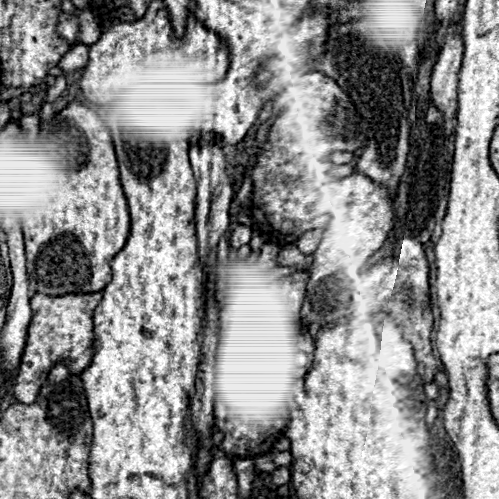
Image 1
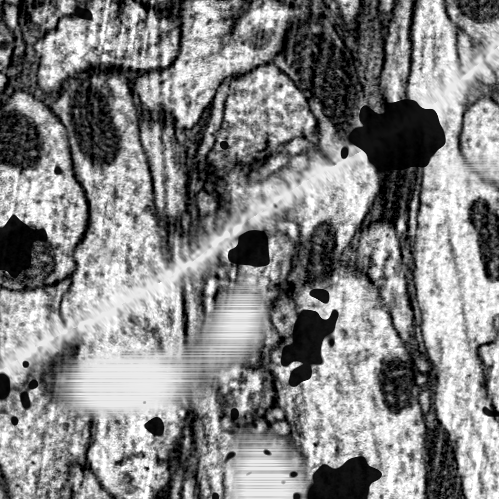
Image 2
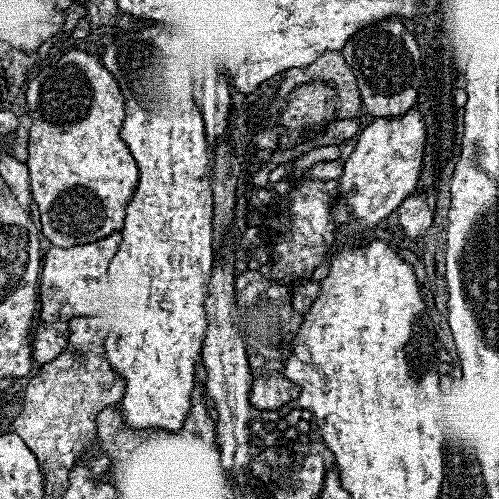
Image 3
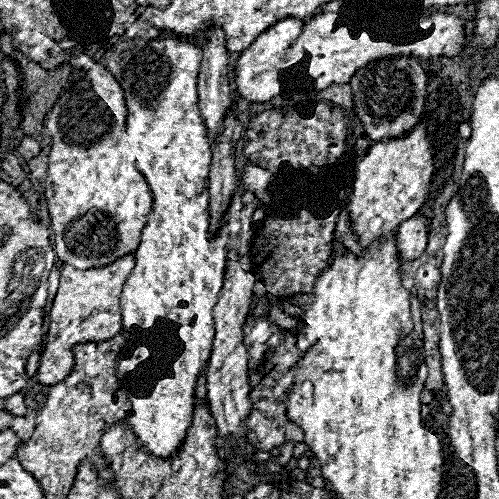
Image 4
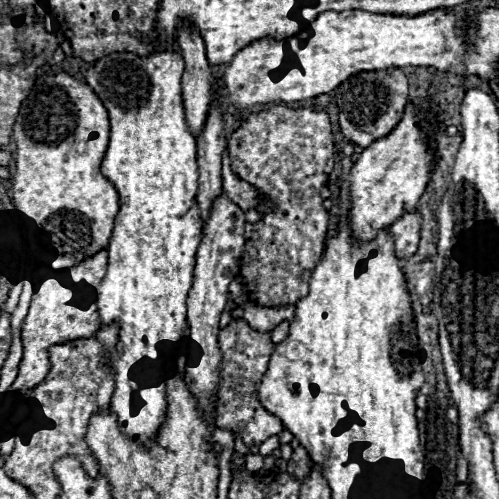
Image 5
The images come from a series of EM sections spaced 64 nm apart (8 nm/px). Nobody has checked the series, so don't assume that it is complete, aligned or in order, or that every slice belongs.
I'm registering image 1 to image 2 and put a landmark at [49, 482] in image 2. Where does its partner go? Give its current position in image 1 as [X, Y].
[48, 495]

